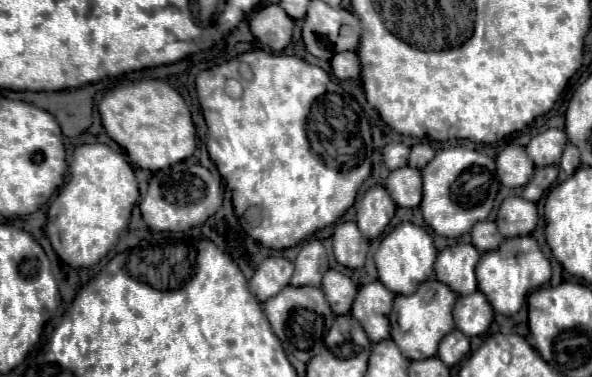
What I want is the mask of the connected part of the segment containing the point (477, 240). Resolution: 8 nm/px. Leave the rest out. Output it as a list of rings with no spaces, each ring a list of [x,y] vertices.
[[[481,221],[475,223],[471,229],[471,243],[479,251],[495,251],[503,241],[503,235],[497,231],[497,225],[493,221]]]

